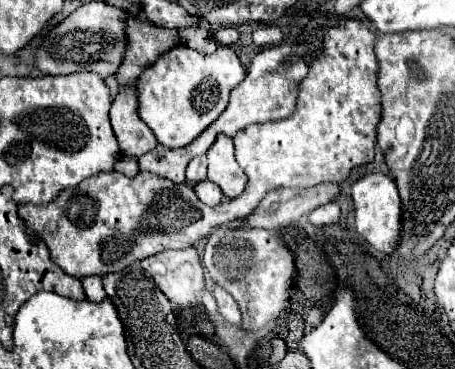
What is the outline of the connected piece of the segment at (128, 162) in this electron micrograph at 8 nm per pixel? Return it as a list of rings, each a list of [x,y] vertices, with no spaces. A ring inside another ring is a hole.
[[[125,156],[121,158],[117,164],[115,164],[115,170],[125,174],[125,176],[135,176],[139,172],[139,164],[137,164],[137,158],[135,156]]]

